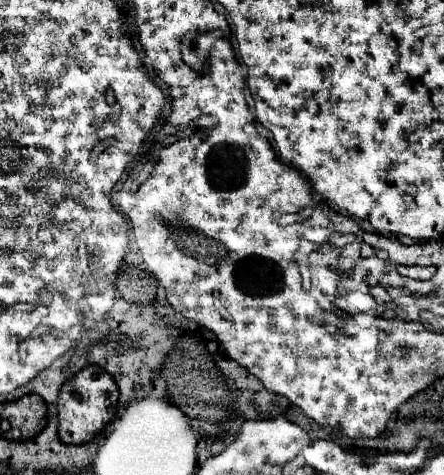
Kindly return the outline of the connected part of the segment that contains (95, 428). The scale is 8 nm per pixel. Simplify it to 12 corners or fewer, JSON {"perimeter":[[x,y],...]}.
{"perimeter":[[86,366],[58,398],[58,436],[90,442],[116,414],[118,386]]}

